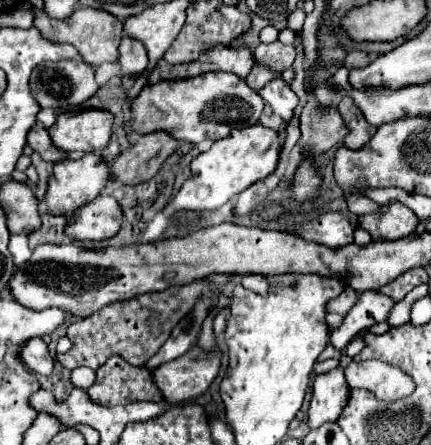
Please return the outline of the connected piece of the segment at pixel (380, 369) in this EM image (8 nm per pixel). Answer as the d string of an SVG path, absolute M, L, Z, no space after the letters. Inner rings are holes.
M351 361L345 367L345 377L349 387L369 389L377 401L393 403L405 399L413 393L415 381L407 377L405 371L383 361Z

